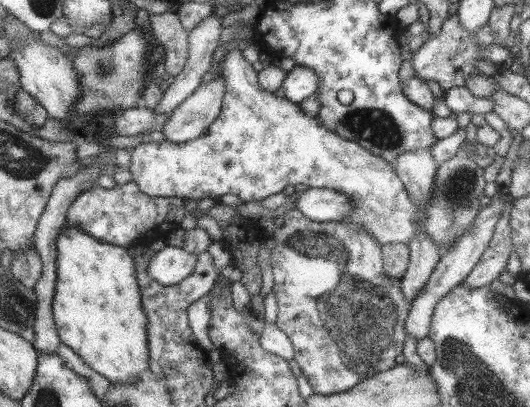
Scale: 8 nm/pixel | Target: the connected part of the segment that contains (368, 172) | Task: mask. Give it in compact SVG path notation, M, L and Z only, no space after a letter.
M236 23L232 26L236 26L239 29L232 40L240 41L240 45L239 48L234 48L228 51L228 54L225 55L226 60L224 60L222 64L223 68L221 76L225 79L227 92L225 93L221 114L218 116L218 119L216 119L216 122L212 125L212 127L208 129L207 133L202 137L198 137L196 141L190 143L172 143L164 140L162 142L143 143L135 147L135 149L131 151L131 165L129 166L129 171L133 175L132 180L139 185L140 190L147 193L147 195L152 195L156 198L184 198L200 201L206 198L218 200L222 195L232 194L238 196L238 198L240 198L240 200L244 203L258 203L263 199L266 199L266 197L270 197L270 195L281 193L287 185L295 186L297 184L302 184L308 186L308 188L327 188L336 193L340 193L340 195L348 197L348 199L350 199L350 203L352 203L353 211L347 213L347 215L341 219L341 222L352 224L361 230L367 231L378 243L380 243L380 247L387 243L407 244L408 240L412 237L412 234L415 234L418 230L422 230L425 234L428 234L429 238L442 252L452 247L453 243L459 238L459 235L470 227L480 209L484 209L482 208L482 205L478 203L478 197L482 195L482 187L484 187L482 169L480 169L474 161L470 161L470 158L466 155L459 153L451 159L448 159L448 161L444 161L438 165L436 169L434 184L432 184L432 198L430 198L428 206L426 206L424 210L416 208L416 206L412 204L412 200L408 200L408 192L404 190L404 185L402 185L401 181L397 178L395 169L393 169L394 164L388 164L379 156L372 155L372 153L368 152L366 149L360 147L360 145L352 142L351 140L342 139L342 137L336 135L335 132L332 132L329 129L324 129L324 127L316 121L316 118L310 119L310 117L305 116L304 112L300 110L300 106L298 104L292 103L284 97L278 97L276 93L265 90L261 86L259 80L259 71L256 71L256 69L252 67L252 63L246 61L246 59L244 59L244 55L242 55L242 49L248 43L246 41L248 41L248 39L256 40L256 26L250 26L242 23Z

